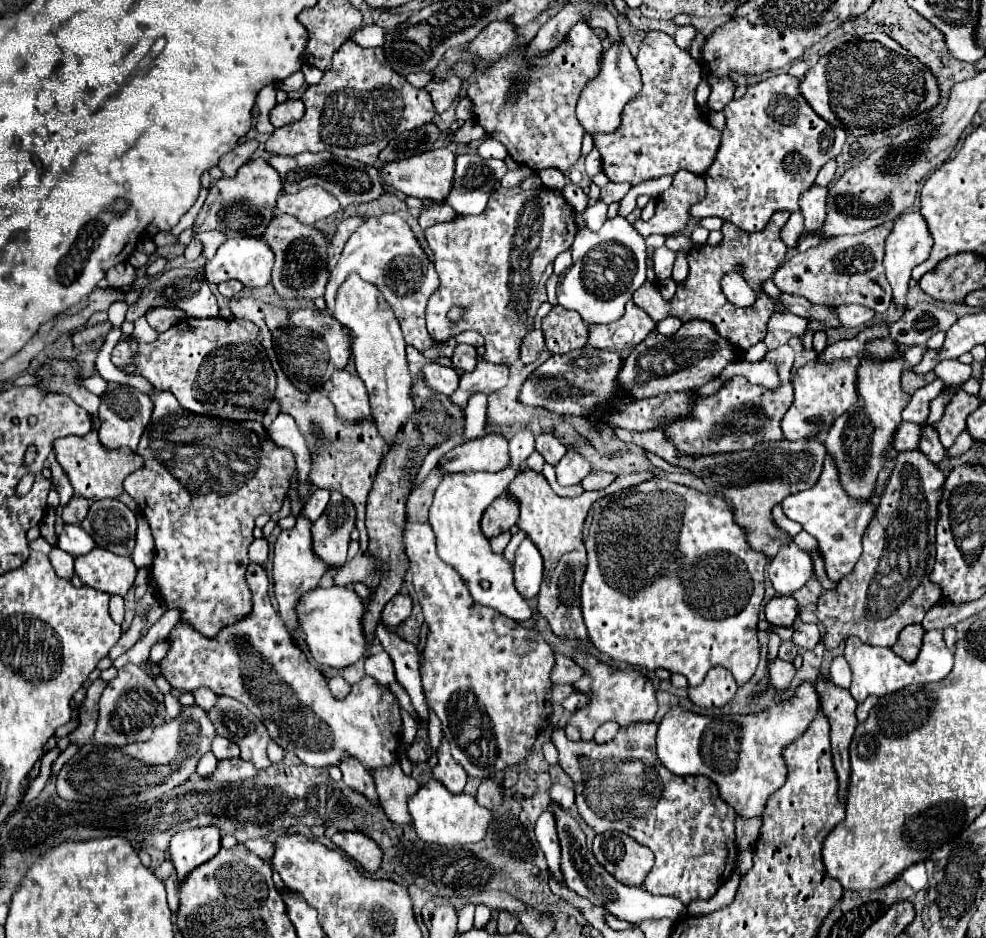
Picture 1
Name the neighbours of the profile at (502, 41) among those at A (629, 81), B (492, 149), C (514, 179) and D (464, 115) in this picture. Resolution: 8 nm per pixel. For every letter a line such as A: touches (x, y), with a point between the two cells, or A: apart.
A: touches (583, 89)
B: touches (501, 143)
C: touches (527, 166)
D: touches (472, 103)

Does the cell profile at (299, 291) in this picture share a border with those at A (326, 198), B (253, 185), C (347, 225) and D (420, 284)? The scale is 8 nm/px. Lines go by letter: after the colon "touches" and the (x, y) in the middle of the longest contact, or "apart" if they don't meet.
A: touches (295, 216)
B: touches (267, 225)
C: touches (327, 256)
D: touches (328, 282)

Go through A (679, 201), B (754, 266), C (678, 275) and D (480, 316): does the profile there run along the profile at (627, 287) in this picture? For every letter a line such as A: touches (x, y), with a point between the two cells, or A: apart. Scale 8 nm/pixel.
A: touches (638, 231)
B: touches (637, 289)
C: apart
D: touches (573, 239)

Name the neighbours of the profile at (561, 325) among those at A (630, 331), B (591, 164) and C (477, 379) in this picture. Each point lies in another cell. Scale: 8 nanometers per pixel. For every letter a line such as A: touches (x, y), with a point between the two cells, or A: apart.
A: touches (588, 335)
B: apart
C: apart

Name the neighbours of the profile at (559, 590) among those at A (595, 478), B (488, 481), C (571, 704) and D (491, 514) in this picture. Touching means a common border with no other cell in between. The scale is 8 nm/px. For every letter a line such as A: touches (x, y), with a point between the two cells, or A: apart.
A: touches (601, 488)
B: touches (510, 482)
C: apart
D: touches (515, 502)

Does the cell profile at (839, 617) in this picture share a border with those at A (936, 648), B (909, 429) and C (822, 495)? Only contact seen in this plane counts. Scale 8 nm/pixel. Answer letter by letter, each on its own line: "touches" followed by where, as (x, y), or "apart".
A: touches (868, 643)
B: touches (906, 451)
C: touches (861, 543)

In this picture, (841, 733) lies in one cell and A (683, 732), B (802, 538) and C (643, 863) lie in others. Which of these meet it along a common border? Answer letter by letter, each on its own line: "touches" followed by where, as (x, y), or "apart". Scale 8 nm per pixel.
A: touches (818, 695)
B: apart
C: apart

